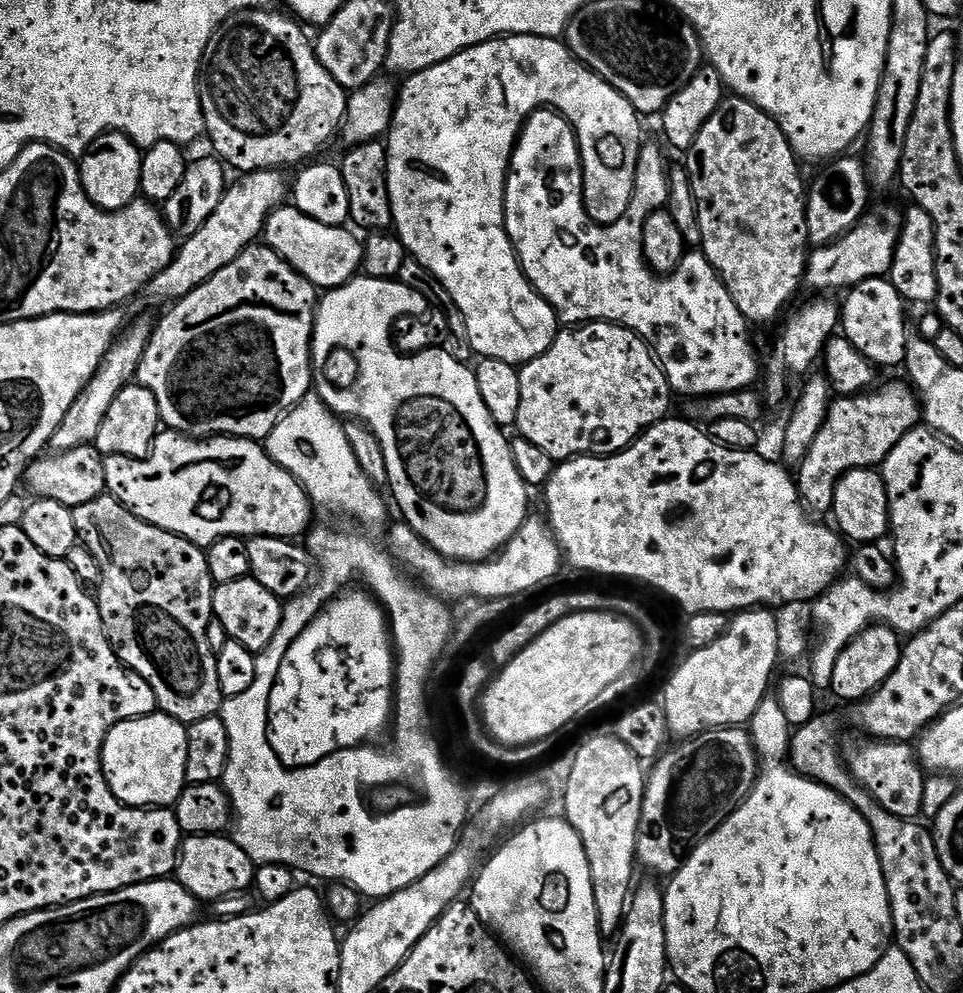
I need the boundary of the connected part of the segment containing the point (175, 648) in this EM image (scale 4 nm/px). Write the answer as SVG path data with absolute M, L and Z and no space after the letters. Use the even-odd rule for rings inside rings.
M111 494L82 502L82 506L72 509L72 513L79 543L90 550L90 554L94 554L94 562L98 562L100 582L95 593L96 605L100 608L102 626L116 657L130 671L137 672L150 682L150 690L154 690L159 711L164 715L180 720L185 726L217 715L222 708L222 697L216 654L207 641L207 628L214 619L214 585L210 578L207 551L170 530L162 530L138 518Z

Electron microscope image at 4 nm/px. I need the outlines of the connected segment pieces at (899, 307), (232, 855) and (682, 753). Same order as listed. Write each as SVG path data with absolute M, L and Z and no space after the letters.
M891 279L867 280L856 285L842 300L842 334L873 366L881 369L903 365L910 329L904 317L906 302Z
M228 834L214 836L188 836L180 845L180 858L176 862L175 879L197 901L215 902L227 896L247 893L256 882L257 865Z
M747 727L714 728L710 732L700 733L699 736L681 739L677 744L680 744L677 748L669 747L647 773L636 839L639 867L649 868L650 871L664 876L663 878L673 876L687 860L689 852L698 847L714 830L718 830L721 822L751 794L758 775L756 747L752 744Z

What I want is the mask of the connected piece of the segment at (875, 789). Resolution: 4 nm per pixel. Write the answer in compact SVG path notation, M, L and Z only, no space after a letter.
M867 734L852 736L843 741L842 755L848 770L860 784L894 818L916 820L923 808L926 769L920 763L917 749L911 743L898 740L877 740Z

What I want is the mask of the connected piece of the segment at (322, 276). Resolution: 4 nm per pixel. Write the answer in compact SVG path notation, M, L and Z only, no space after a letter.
M281 206L269 214L262 240L315 288L331 290L355 280L363 269L364 246L361 237L355 234L351 227L326 226L326 222L314 222L314 218L302 214L294 206Z

